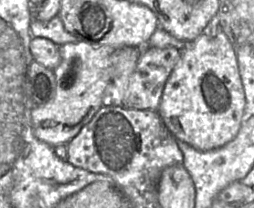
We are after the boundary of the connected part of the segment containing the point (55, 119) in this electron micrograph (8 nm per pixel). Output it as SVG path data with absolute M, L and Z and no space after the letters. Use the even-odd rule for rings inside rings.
M86 42L60 45L61 61L53 71L56 79L55 95L48 103L33 107L31 112L31 122L36 138L53 148L68 144L103 106L102 96L107 84L118 75L130 76L145 48L93 47Z

